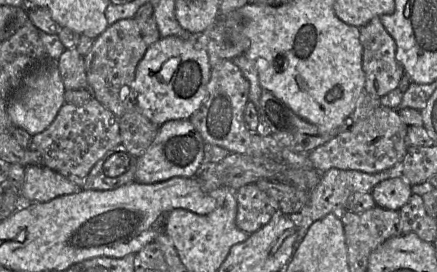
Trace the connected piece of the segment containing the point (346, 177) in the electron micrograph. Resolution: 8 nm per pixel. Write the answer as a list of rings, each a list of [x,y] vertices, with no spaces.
[[[402,162],[392,168],[378,173],[367,173],[358,170],[341,170],[331,168],[327,172],[322,173],[320,181],[316,187],[309,192],[309,200],[307,204],[297,214],[291,214],[292,218],[296,217],[297,239],[295,249],[298,247],[302,239],[305,237],[309,227],[317,220],[323,218],[329,213],[339,213],[346,211],[345,206],[348,198],[356,192],[371,192],[379,182],[401,176]]]

